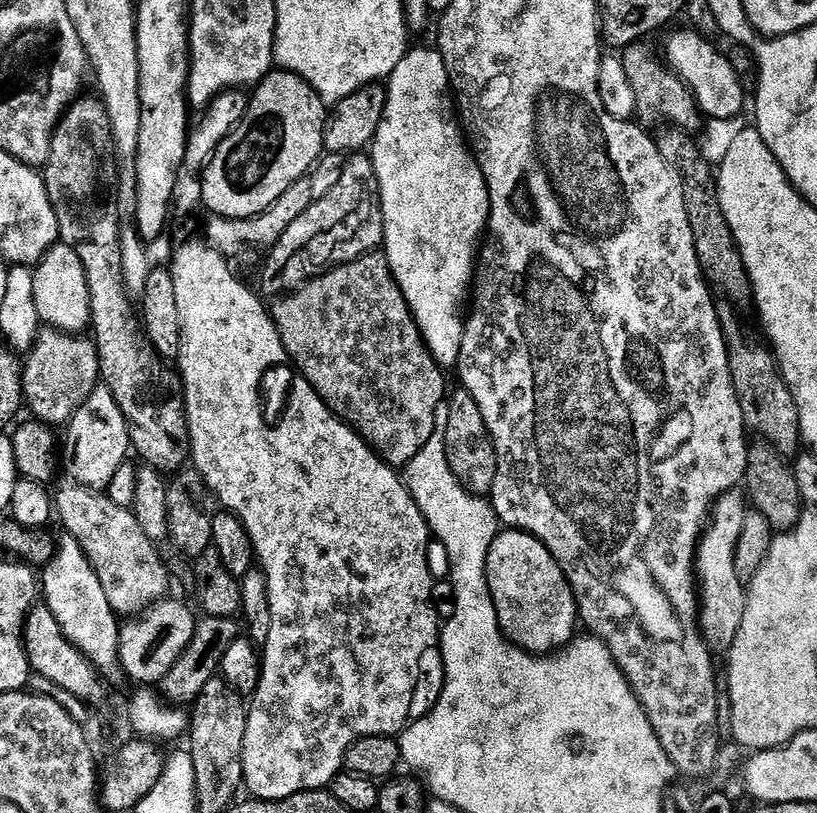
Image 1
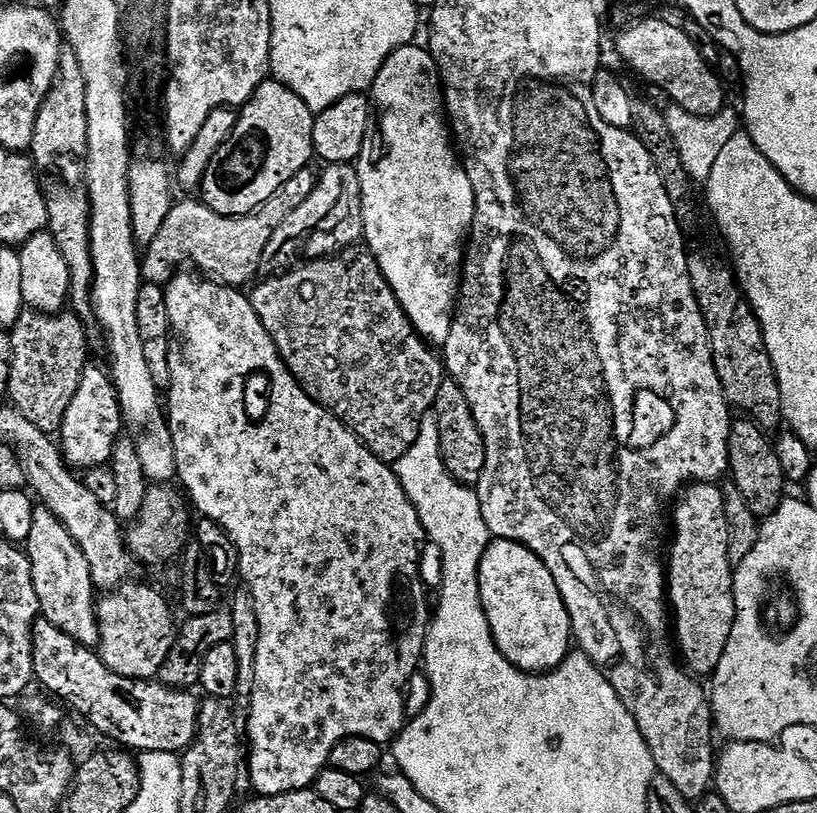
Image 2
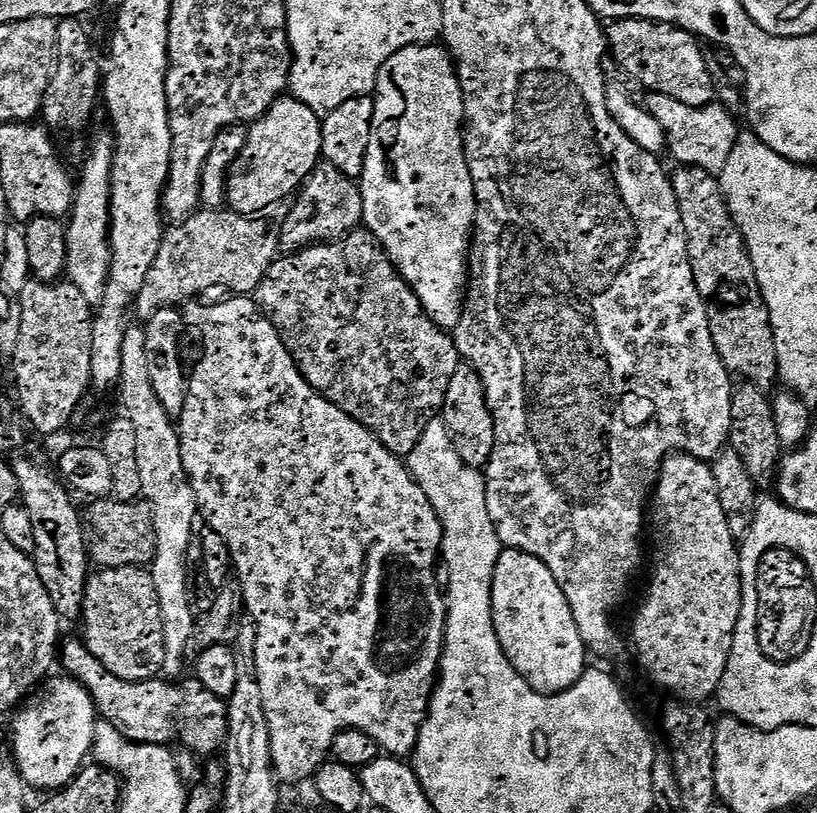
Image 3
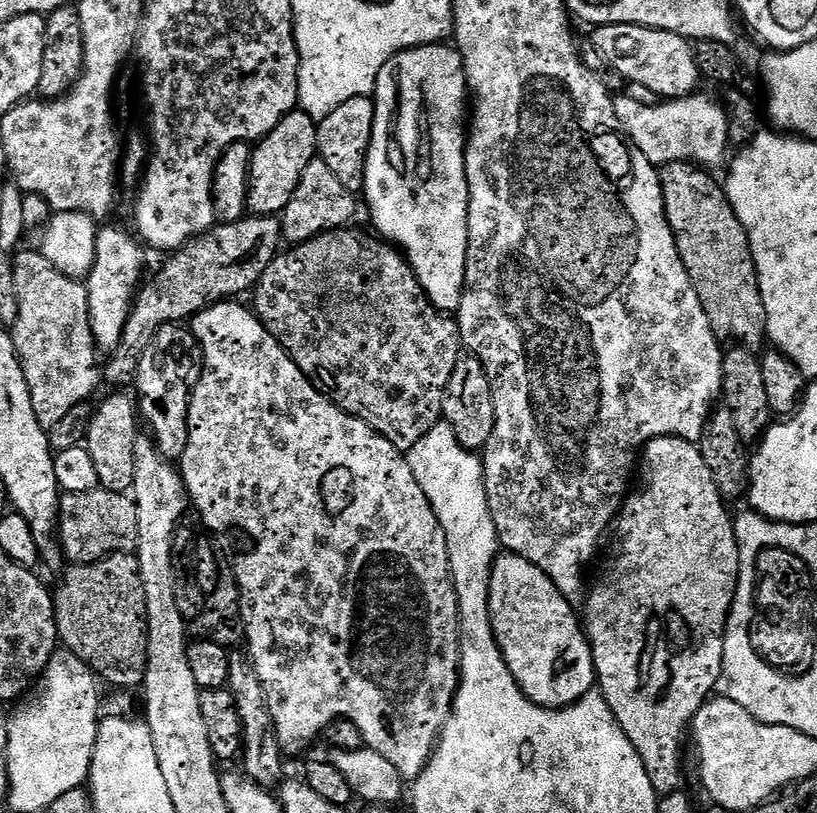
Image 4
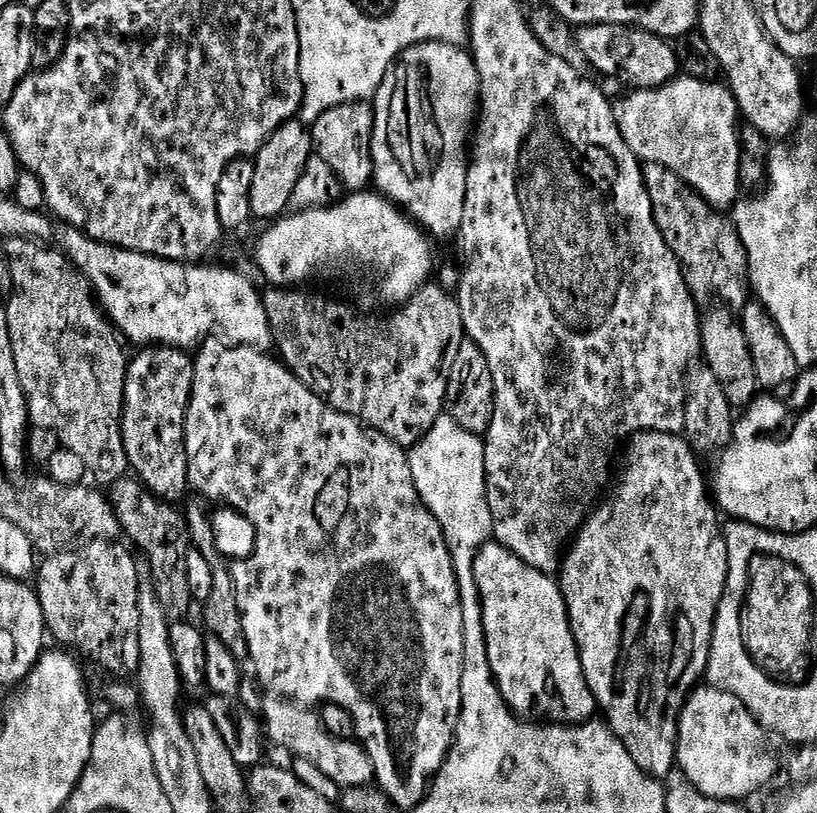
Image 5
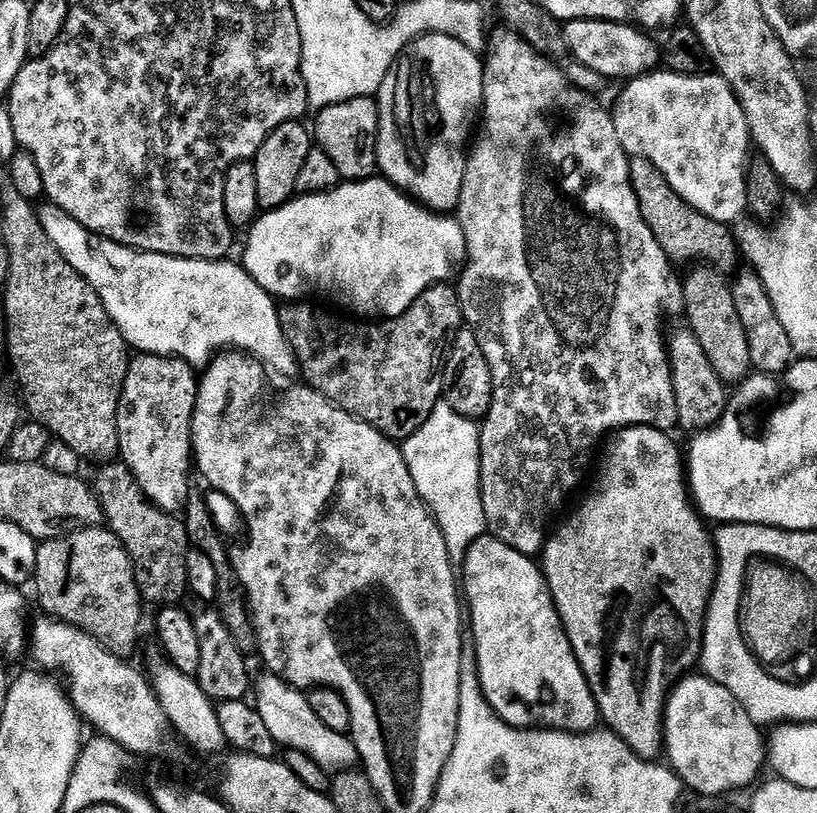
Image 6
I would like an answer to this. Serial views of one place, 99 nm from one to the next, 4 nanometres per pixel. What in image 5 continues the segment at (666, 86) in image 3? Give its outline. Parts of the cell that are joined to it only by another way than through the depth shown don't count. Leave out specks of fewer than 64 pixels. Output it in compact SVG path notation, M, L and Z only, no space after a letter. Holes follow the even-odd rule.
M585 24L576 32L578 45L589 59L592 70L605 72L624 84L632 84L633 89L661 88L663 84L669 84L677 79L680 72L680 63L676 57L676 49L663 36L655 36L652 32L644 32L640 28L629 28L626 24Z

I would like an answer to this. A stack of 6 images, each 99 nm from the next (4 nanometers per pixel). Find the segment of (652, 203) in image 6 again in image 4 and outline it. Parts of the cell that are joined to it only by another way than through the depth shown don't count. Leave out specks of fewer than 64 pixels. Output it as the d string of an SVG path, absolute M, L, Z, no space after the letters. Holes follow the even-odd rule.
M686 160L661 164L658 171L670 230L676 239L682 266L686 266L686 274L690 274L694 290L698 290L698 302L702 302L702 310L706 310L706 318L710 322L712 333L721 342L732 340L728 342L749 350L759 349L759 344L765 343L768 335L766 306L762 306L762 294L758 286L748 235L742 222L738 222L738 214L734 214L721 181L719 179L716 181L711 171Z

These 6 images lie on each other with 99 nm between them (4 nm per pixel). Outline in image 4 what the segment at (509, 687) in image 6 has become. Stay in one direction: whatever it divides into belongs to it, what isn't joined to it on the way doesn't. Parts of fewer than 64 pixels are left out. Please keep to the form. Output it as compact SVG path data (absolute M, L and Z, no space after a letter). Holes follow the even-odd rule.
M497 555L490 582L490 618L506 666L510 666L510 674L514 674L530 702L543 708L565 708L577 704L587 692L597 687L592 648L588 645L577 609L560 593L558 586L554 586L554 582L550 582L550 578L546 578L546 574L526 558Z

